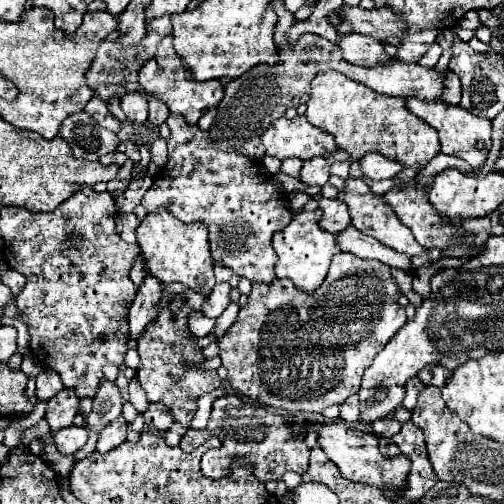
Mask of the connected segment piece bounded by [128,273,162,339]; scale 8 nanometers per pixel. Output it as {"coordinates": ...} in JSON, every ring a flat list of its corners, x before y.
{"coordinates":[[146,273,144,283,128,311,128,325,132,339,138,339,144,333,144,329,148,329,148,325,156,319,158,315,156,305,160,301,160,295,162,295,162,285]]}

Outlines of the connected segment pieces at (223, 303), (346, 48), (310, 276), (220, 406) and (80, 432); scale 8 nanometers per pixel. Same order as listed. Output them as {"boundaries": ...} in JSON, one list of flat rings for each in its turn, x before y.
{"boundaries":[[[218,283,214,287,214,291,210,293,210,297,206,299,206,303,202,305,202,315,216,319,224,313,224,309,228,305,230,305,230,285,228,283]],[[358,33,340,37,338,47,340,47,344,59,352,65,362,65,362,67,388,65,388,61,394,59,384,51,384,45,380,41,376,41,372,37,358,35]],[[320,209,310,211,310,213,308,211,298,213,292,219,292,223,284,231,278,231,272,239,274,251,278,255,276,277,292,279,294,285,306,293,314,293,322,285,332,257,340,251,340,247,336,245,336,237,332,233,320,229,318,223,320,223]],[[222,395,214,401,210,421,206,429,200,431,188,431,182,437,180,447,188,453,198,449,206,439,216,437,222,441,222,445,228,449,228,455,246,455,254,463,254,475,258,481,278,481,286,471,294,471,304,475,308,471,308,447,304,443,304,437,294,439,292,429,284,423,282,415,272,413,268,407,254,407,242,397,236,395]],[[66,427,60,433,54,433,54,443,62,455,74,455,78,449,86,445,88,431,84,427]]]}

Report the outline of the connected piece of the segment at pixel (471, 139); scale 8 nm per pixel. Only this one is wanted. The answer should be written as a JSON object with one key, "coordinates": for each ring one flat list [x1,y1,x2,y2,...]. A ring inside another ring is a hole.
{"coordinates":[[408,97,406,107,408,107,410,113,424,119,430,127,434,127,438,131,438,135,440,135,440,153,464,159,474,169,480,167,486,161,488,151,492,147,490,121,488,119,476,117,476,115,468,113,466,109,460,109,458,105,446,105,442,101,420,101,416,97]]}

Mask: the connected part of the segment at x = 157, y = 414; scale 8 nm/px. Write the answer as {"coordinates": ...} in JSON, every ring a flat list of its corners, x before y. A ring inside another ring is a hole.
{"coordinates":[[150,403,148,411,146,411,142,417,144,417,144,421,146,421,148,427,152,427,152,429,160,429,160,431,170,429,170,425,174,423,174,417,172,417,172,413,168,413,168,409,166,409,164,403,162,403,162,405,158,405,158,403]]}

